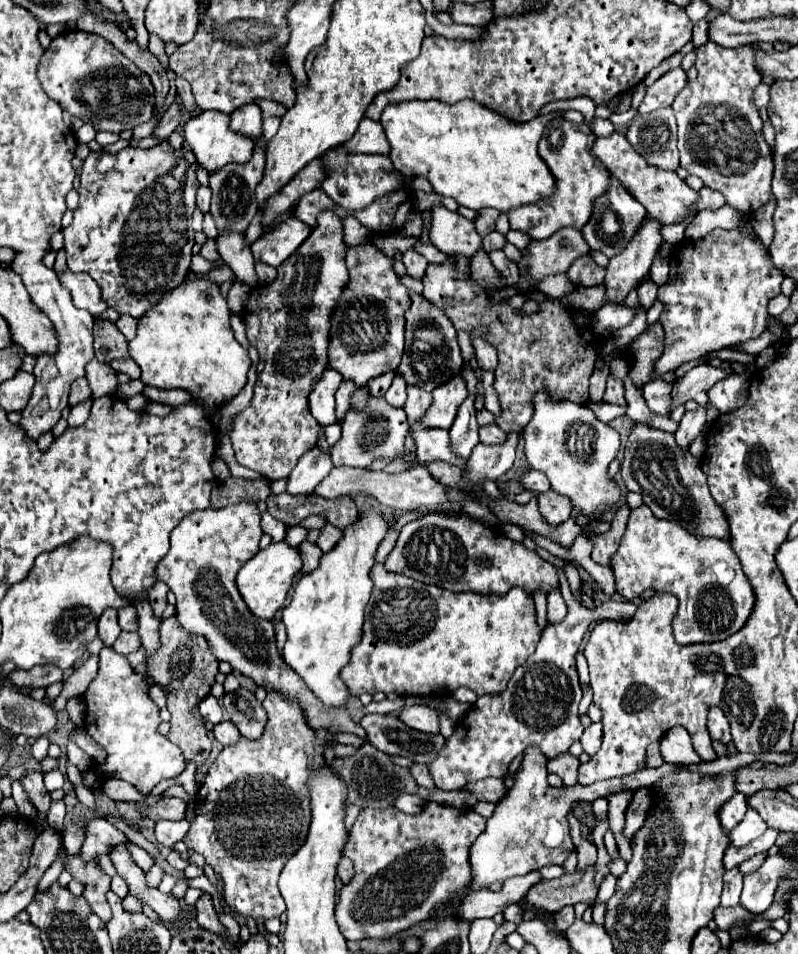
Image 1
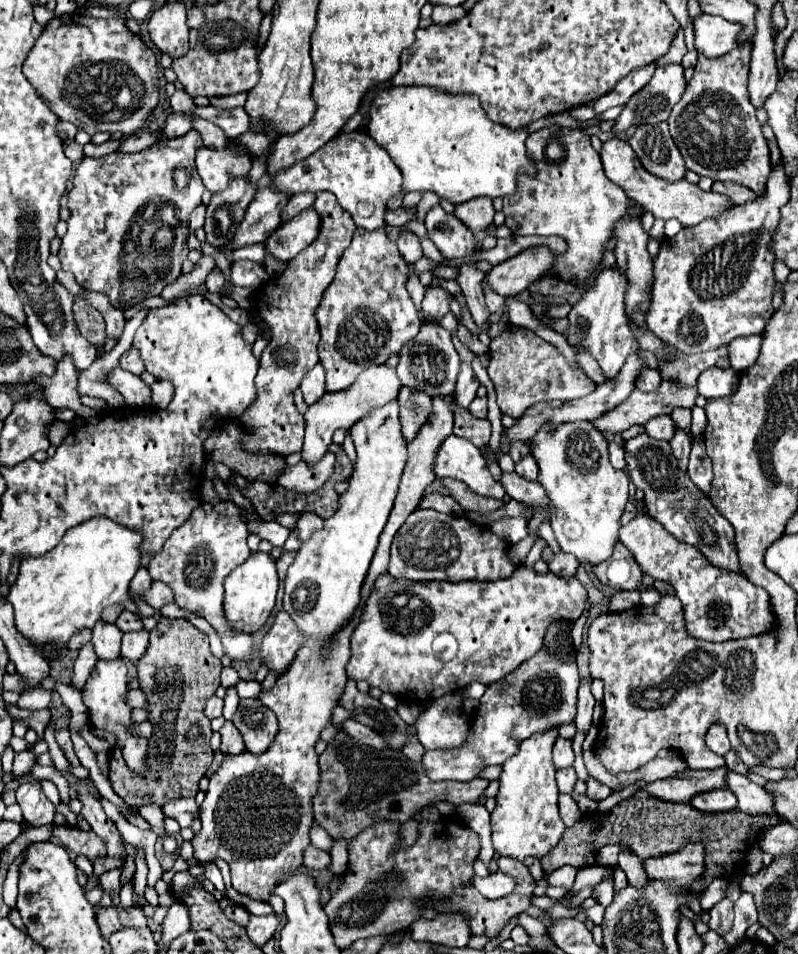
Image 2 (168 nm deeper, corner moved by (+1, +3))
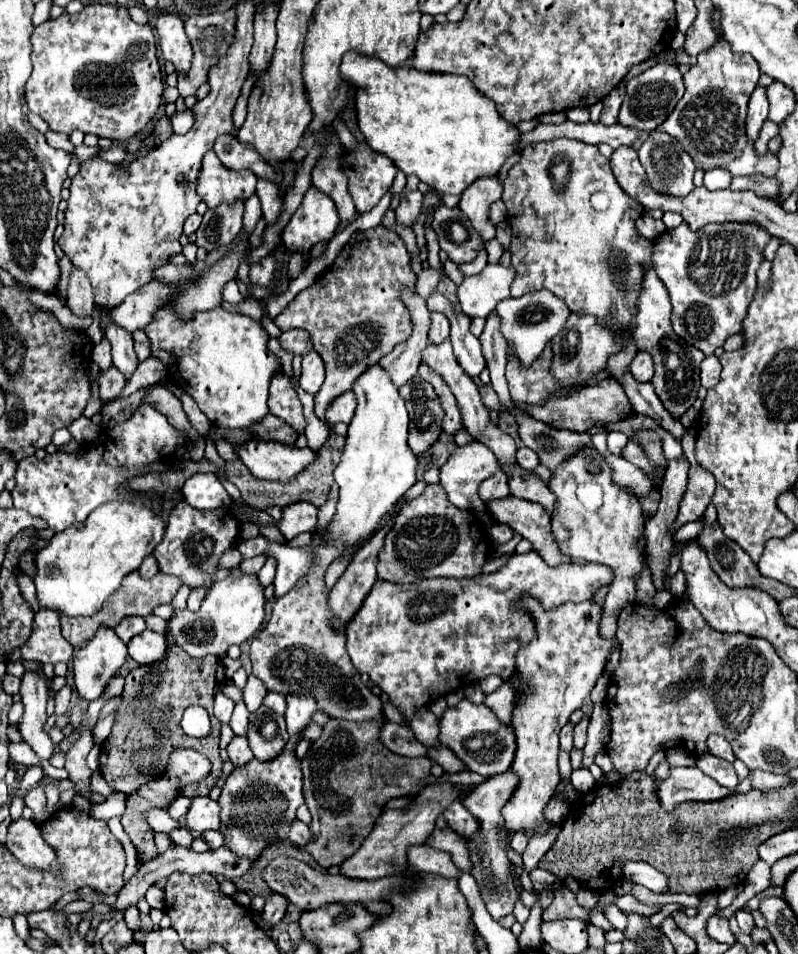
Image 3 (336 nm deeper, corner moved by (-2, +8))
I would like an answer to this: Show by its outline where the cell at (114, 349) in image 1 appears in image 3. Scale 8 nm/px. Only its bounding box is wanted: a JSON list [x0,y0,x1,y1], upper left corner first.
[66,268,96,316]

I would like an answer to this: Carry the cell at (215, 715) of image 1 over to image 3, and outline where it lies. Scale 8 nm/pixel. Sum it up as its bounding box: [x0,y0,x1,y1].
[214,692,234,724]

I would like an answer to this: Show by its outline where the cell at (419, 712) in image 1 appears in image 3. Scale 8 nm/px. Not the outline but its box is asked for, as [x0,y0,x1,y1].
[440,700,516,776]

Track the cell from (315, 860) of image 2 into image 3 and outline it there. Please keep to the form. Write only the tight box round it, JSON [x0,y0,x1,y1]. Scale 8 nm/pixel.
[288,820,310,846]

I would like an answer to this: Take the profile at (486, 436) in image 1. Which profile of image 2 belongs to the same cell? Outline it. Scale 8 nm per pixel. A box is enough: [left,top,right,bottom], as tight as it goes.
[453,407,491,447]

